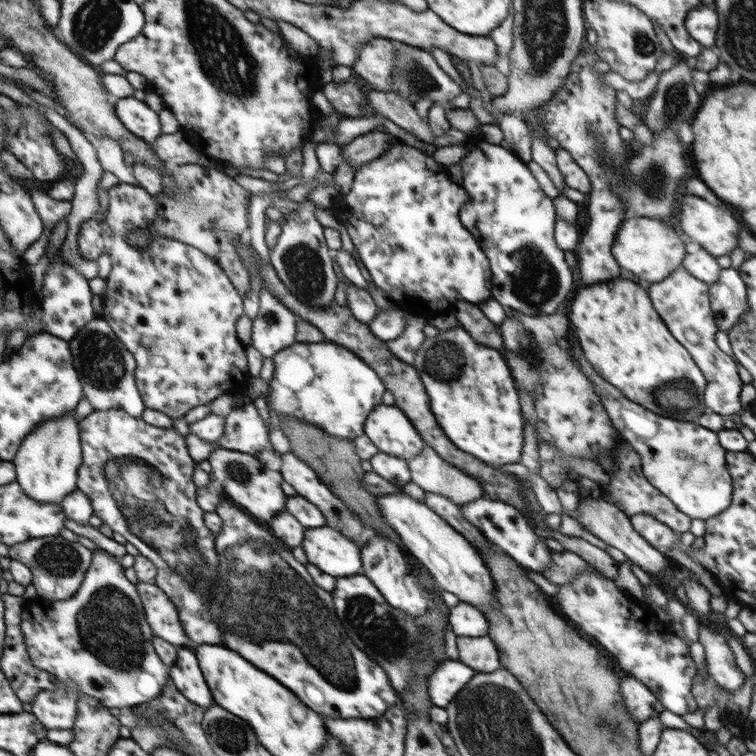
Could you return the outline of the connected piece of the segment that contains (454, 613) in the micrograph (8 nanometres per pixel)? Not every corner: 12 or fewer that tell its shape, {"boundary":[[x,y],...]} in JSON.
{"boundary":[[460,602],[447,619],[457,637],[489,634],[485,614]]}

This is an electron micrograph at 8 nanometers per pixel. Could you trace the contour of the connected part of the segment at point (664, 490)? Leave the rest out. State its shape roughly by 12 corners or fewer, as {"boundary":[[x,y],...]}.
{"boundary":[[592,381],[652,486],[692,519],[730,506],[717,432],[620,396]]}

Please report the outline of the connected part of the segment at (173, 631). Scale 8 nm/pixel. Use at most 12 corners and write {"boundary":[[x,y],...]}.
{"boundary":[[138,581],[155,636],[178,648],[197,644],[176,605],[156,584]]}

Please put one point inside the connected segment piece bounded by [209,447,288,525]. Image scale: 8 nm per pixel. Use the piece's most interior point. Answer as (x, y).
(245, 481)

